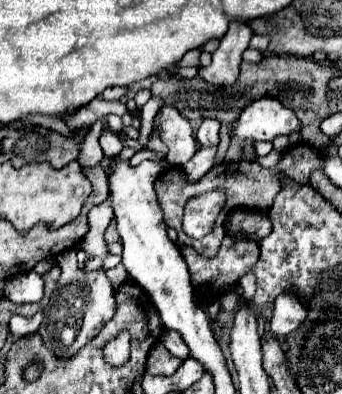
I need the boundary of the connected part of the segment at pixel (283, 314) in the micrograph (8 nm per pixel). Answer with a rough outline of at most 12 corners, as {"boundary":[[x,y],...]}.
{"boundary":[[280,294],[274,301],[271,333],[281,337],[309,319],[297,297]]}

